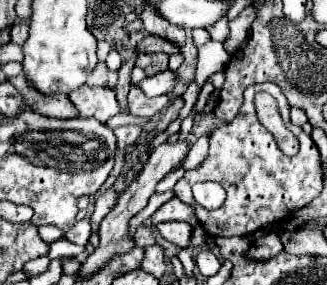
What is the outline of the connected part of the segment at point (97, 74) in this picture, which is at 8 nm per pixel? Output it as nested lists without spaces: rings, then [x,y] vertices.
[[[97,61],[95,69],[91,71],[91,75],[87,79],[87,85],[89,87],[111,87],[113,89],[115,83],[117,83],[117,73],[107,69],[107,65],[103,61]]]

